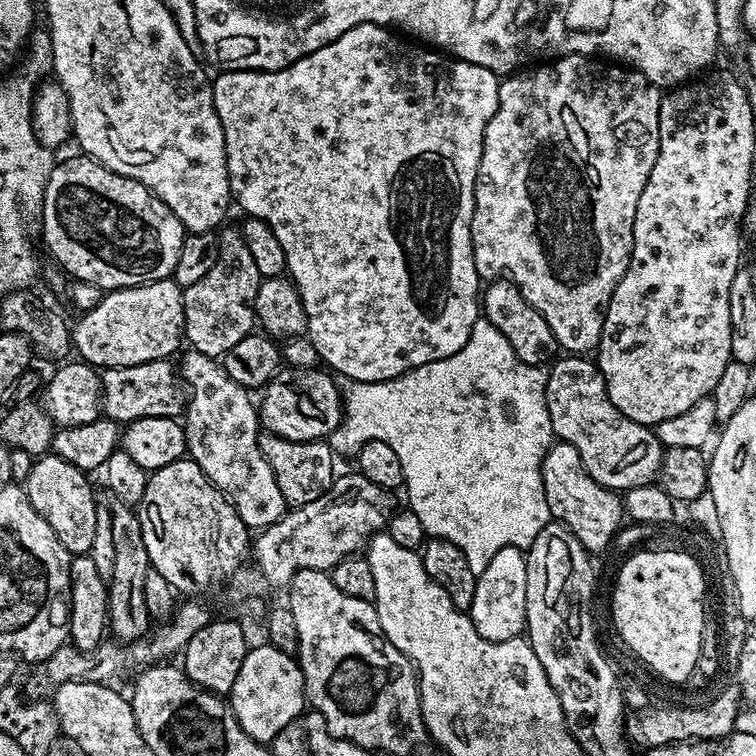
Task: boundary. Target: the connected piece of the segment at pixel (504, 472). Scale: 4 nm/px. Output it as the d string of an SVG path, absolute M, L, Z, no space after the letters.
M479 319L462 350L458 354L450 354L450 358L438 358L434 362L426 362L426 366L418 366L410 370L406 375L400 376L397 380L383 380L382 382L370 382L369 384L357 384L348 382L343 385L342 395L344 397L344 417L342 422L334 429L330 437L333 453L337 457L355 457L356 453L366 446L366 442L386 442L386 446L394 449L394 454L402 462L402 474L404 475L403 491L408 491L407 507L411 508L414 514L418 514L425 533L429 537L454 542L462 554L466 554L466 563L470 565L470 570L474 570L476 576L486 570L486 565L490 563L490 558L498 554L498 550L506 547L514 547L527 550L542 534L542 530L552 520L550 506L546 506L546 490L542 490L542 462L546 458L548 449L554 443L554 433L550 422L550 410L546 402L544 387L548 381L548 373L539 364L527 364L514 354L514 346L502 338L502 334L494 325L486 319Z

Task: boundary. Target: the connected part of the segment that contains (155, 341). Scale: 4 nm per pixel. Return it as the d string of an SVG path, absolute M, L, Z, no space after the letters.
M169 278L167 280L155 280L149 284L139 284L133 288L118 288L109 291L105 296L102 297L101 302L98 306L89 312L83 313L79 317L81 320L74 324L71 329L72 333L72 348L74 352L77 352L79 359L85 364L92 365L93 368L97 370L103 370L105 368L117 368L118 366L138 366L142 362L154 362L155 360L166 360L169 359L173 354L172 351L175 350L179 344L182 344L184 340L184 294L182 289L177 286L175 280Z

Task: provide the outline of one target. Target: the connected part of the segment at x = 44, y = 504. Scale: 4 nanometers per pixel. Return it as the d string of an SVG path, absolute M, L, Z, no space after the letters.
M45 454L33 463L27 480L22 487L30 498L30 506L46 518L50 530L58 534L58 542L72 556L83 556L91 553L94 546L94 533L98 523L98 501L92 493L89 477L78 466L70 466L60 456Z

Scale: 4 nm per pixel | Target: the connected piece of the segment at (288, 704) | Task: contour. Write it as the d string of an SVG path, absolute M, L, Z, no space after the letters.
M261 642L257 648L256 645L249 647L246 658L242 658L242 670L238 670L238 678L234 678L230 707L238 726L246 730L250 738L259 744L271 745L274 734L290 726L290 722L300 720L306 708L304 675L299 659L267 642Z

